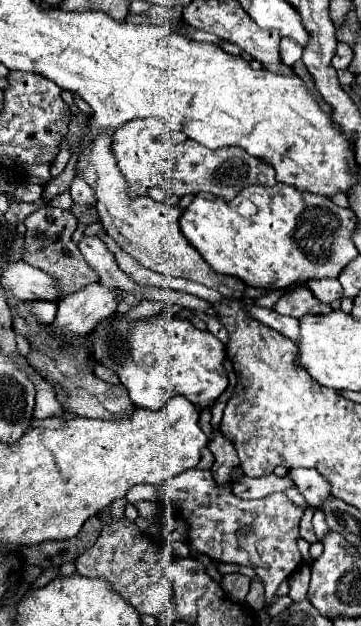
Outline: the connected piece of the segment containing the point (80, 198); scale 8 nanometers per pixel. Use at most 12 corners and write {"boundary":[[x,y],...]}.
{"boundary":[[75,169],[69,189],[79,205],[95,203],[95,191]]}

